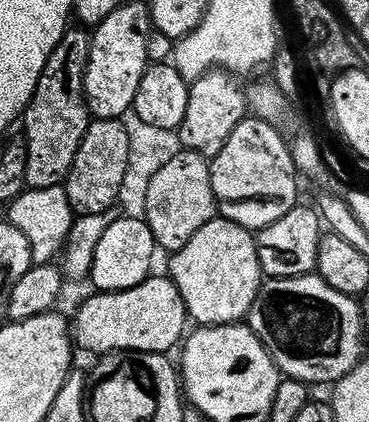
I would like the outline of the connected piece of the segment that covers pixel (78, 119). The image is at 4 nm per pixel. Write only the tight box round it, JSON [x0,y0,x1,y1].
[22,25,90,190]

